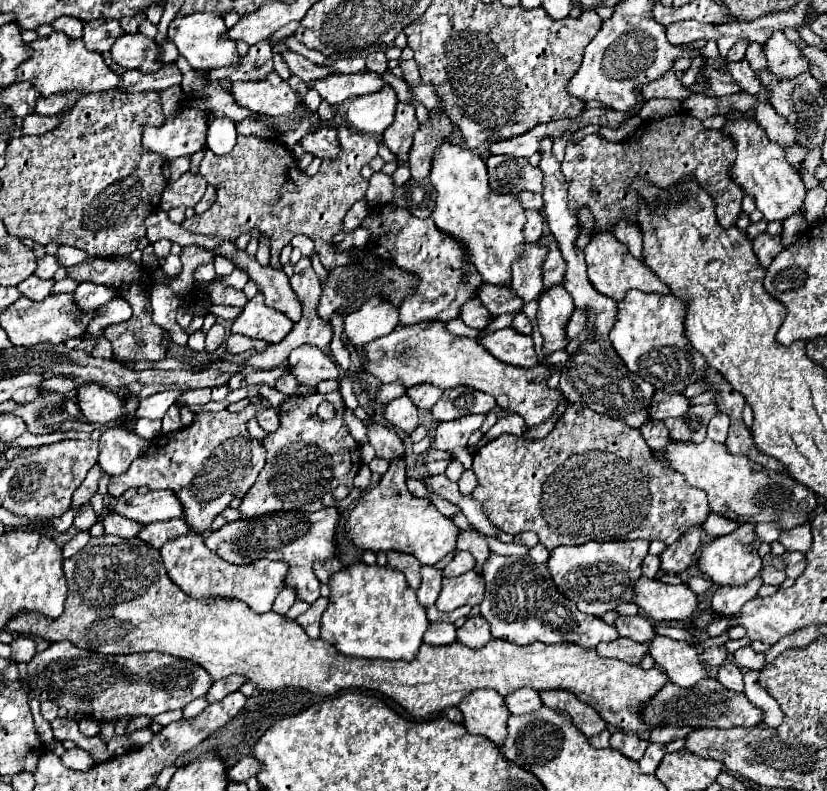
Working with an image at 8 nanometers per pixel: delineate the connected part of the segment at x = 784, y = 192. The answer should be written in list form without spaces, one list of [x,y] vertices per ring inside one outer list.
[[[727,114],[731,120],[725,126],[725,134],[733,138],[735,150],[737,150],[737,160],[731,170],[731,178],[745,190],[745,194],[755,196],[757,210],[763,212],[767,222],[773,220],[785,220],[793,214],[799,214],[803,210],[803,200],[805,200],[805,186],[801,176],[795,172],[795,168],[785,160],[783,148],[775,142],[771,142],[765,134],[765,130],[751,120],[741,118],[741,114]]]

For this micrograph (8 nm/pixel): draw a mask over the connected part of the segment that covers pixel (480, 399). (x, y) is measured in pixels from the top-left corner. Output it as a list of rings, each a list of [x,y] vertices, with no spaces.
[[[457,386],[453,390],[443,392],[439,402],[431,408],[431,414],[437,422],[447,422],[467,414],[487,414],[495,406],[497,402],[491,394],[485,394],[467,386]]]

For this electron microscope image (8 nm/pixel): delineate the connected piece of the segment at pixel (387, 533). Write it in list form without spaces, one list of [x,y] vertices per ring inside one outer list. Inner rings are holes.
[[[405,458],[389,462],[389,470],[381,478],[381,482],[363,494],[359,504],[353,508],[347,532],[351,540],[363,550],[397,550],[413,554],[421,564],[435,564],[447,554],[457,550],[459,528],[451,518],[443,516],[429,498],[417,498],[407,490],[405,484]]]

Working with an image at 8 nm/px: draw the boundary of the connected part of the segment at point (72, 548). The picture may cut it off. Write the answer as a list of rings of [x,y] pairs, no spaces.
[[[79,532],[79,534],[75,534],[65,546],[63,546],[63,558],[67,560],[67,558],[71,558],[75,552],[79,552],[87,542],[89,542],[89,532]]]

